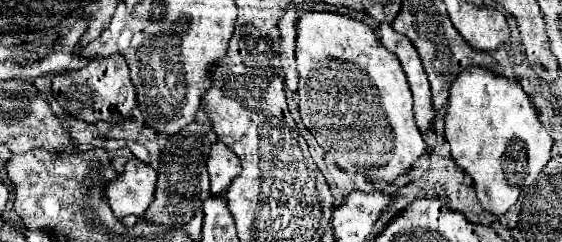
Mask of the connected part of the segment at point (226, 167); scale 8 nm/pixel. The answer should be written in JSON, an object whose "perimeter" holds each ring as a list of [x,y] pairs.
{"perimeter":[[[215,142],[209,150],[207,172],[211,180],[211,194],[223,194],[225,188],[229,188],[231,180],[241,172],[237,154],[233,154],[233,150],[227,144]]]}

